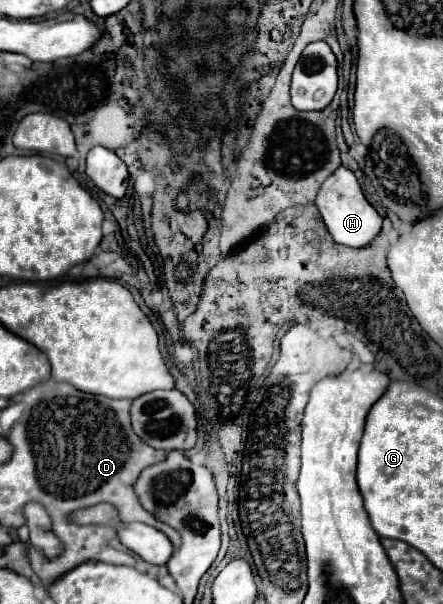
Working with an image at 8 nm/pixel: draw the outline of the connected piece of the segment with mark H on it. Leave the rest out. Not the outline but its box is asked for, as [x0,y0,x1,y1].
[315,166,381,248]

